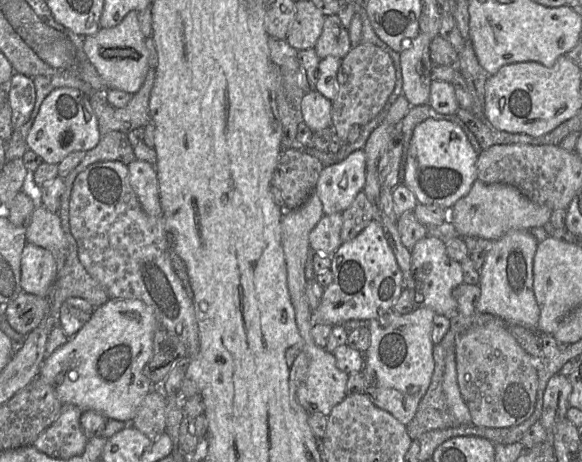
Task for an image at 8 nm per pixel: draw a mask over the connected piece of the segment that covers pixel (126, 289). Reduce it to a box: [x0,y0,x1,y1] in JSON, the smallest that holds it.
[69,161,199,358]

